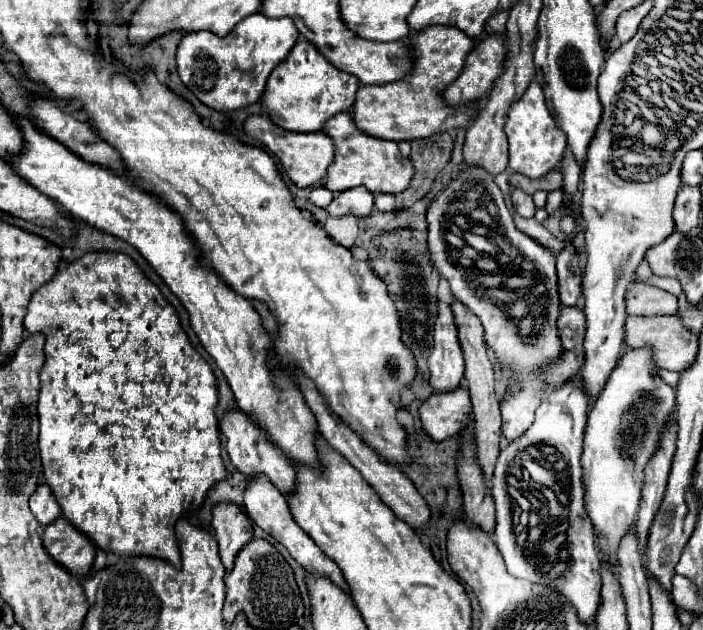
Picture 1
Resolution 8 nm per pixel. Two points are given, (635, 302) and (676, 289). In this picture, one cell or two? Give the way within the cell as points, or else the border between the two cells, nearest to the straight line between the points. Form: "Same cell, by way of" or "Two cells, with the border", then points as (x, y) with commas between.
Two cells, with the border (645, 281), (648, 285), (658, 287), (659, 289), (664, 289), (665, 291), (671, 293), (671, 295), (674, 295), (678, 298)

